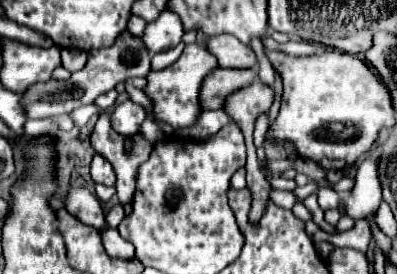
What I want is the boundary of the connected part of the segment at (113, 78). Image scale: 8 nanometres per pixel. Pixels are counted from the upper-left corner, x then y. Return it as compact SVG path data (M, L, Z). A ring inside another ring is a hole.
M130 32L120 34L116 42L108 48L92 50L88 54L88 62L82 70L74 72L68 80L54 80L50 78L48 82L38 82L36 86L30 86L24 94L20 94L20 102L24 102L24 112L28 118L52 118L52 116L64 116L74 112L80 106L94 104L94 100L108 92L114 90L116 84L132 80L136 76L148 76L150 72L150 54L148 50L132 38Z

